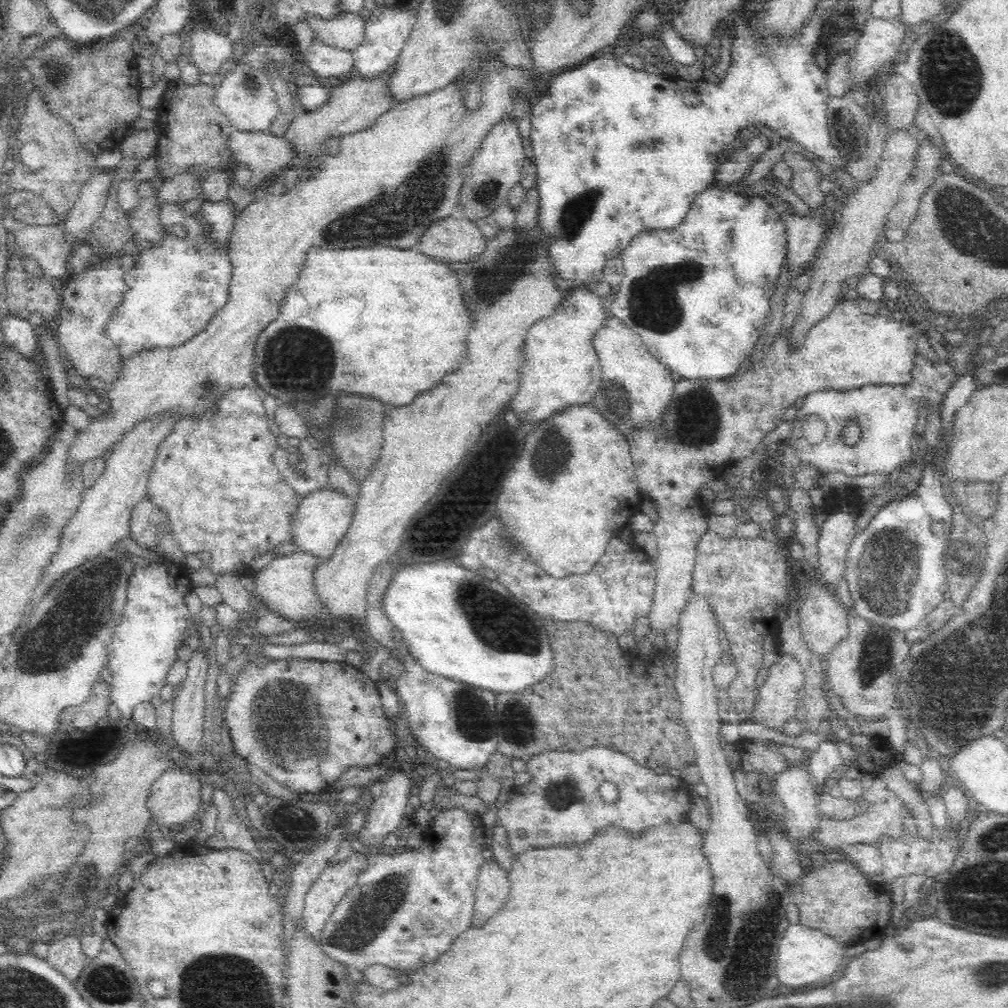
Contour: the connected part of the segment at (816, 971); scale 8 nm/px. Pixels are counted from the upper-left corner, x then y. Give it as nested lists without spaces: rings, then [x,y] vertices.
[[[804,924],[790,925],[779,946],[777,972],[780,980],[788,986],[806,986],[806,984],[826,982],[844,964],[846,944],[850,942],[836,940],[836,937],[828,936],[816,928],[806,928]]]

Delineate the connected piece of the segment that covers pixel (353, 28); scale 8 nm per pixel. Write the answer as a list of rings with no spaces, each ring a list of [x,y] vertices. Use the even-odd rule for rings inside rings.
[[[345,14],[341,17],[312,17],[309,23],[316,31],[317,38],[326,46],[353,51],[362,44],[365,19],[356,14]]]

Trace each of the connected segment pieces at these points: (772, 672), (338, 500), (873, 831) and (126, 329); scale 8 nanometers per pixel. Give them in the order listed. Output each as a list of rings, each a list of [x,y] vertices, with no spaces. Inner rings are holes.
[[[777,644],[778,659],[769,669],[769,674],[762,680],[761,687],[758,689],[757,696],[754,697],[755,703],[753,708],[742,715],[738,723],[756,722],[762,724],[768,730],[774,730],[778,734],[785,734],[785,724],[789,718],[795,716],[796,704],[798,702],[800,687],[803,684],[803,668],[800,661],[787,650],[783,650],[783,646]]]
[[[331,487],[315,490],[301,497],[298,520],[295,522],[297,531],[294,540],[299,550],[307,550],[316,556],[321,555],[326,560],[333,557],[351,527],[356,507],[356,498],[350,498],[342,490]]]
[[[862,771],[857,775],[861,780],[860,801],[865,804],[864,811],[847,821],[823,820],[823,828],[826,830],[826,845],[832,847],[840,842],[850,842],[851,844],[879,846],[884,839],[899,841],[910,835],[906,833],[908,832],[906,822],[914,820],[918,815],[918,810],[925,808],[920,795],[920,781],[908,779],[910,790],[908,790],[908,795],[904,796],[892,790],[884,780],[880,780],[878,775],[872,771]]]
[[[169,206],[158,214],[160,214],[159,219],[162,220],[162,224],[168,228],[168,232],[165,234],[165,247],[157,251],[150,251],[143,258],[144,262],[140,266],[135,266],[125,273],[123,278],[129,286],[128,294],[125,296],[121,314],[114,317],[107,326],[107,335],[126,357],[134,352],[140,352],[141,349],[156,346],[156,344],[172,346],[172,344],[180,344],[180,342],[188,340],[200,328],[204,328],[210,314],[226,302],[226,284],[230,280],[231,273],[228,257],[226,257],[226,252],[222,252],[221,255],[210,255],[202,259],[202,256],[196,252],[194,236],[200,232],[200,227],[196,225],[196,219],[194,219],[195,211],[191,217],[186,218],[178,210],[178,206]],[[176,224],[182,224],[184,236],[178,236],[172,232],[172,226],[176,226]]]

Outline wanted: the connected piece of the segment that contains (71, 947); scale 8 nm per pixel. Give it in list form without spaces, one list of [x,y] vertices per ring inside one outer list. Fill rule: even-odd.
[[[74,934],[56,937],[49,941],[44,960],[71,982],[79,975],[86,963],[84,955],[80,953],[78,936]]]

